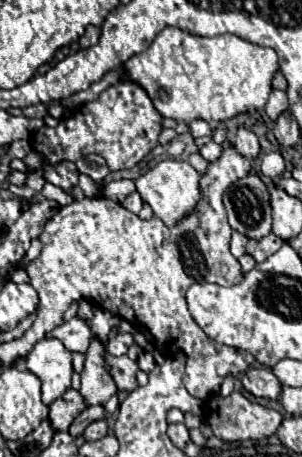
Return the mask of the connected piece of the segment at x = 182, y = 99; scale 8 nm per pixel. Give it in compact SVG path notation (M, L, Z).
M164 28L146 52L132 56L122 66L120 80L142 86L164 118L186 124L198 118L222 122L236 114L264 108L276 70L278 58L272 48L256 46L234 34L202 38L178 28Z

